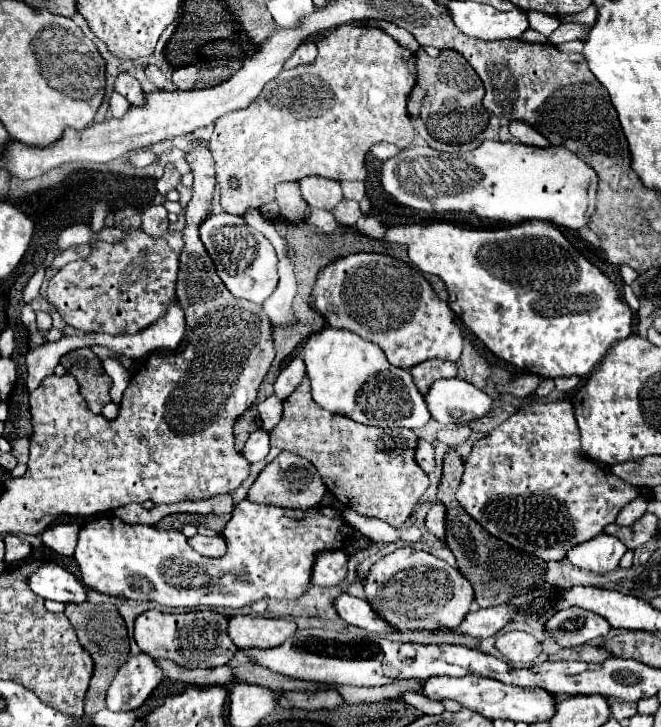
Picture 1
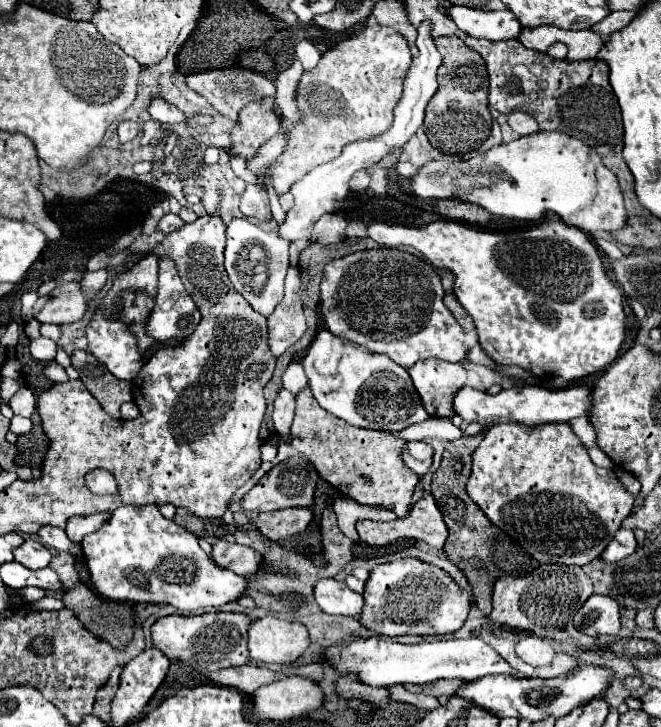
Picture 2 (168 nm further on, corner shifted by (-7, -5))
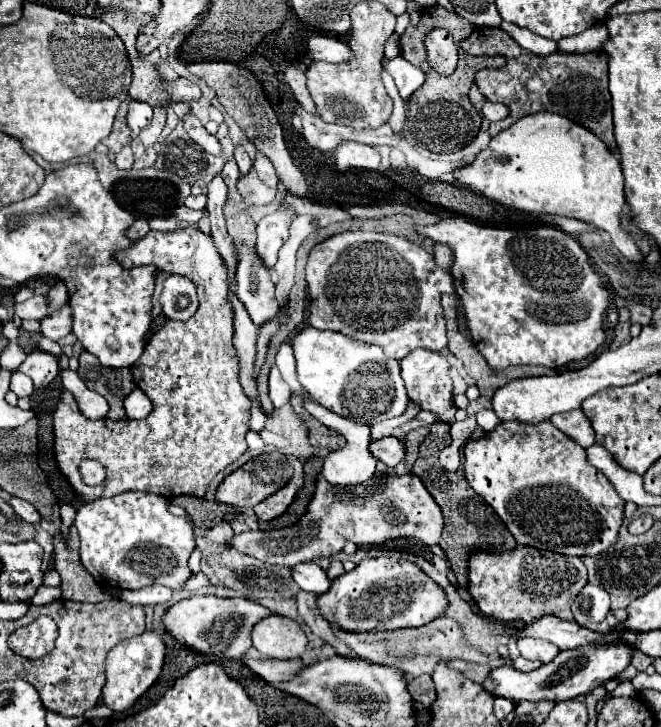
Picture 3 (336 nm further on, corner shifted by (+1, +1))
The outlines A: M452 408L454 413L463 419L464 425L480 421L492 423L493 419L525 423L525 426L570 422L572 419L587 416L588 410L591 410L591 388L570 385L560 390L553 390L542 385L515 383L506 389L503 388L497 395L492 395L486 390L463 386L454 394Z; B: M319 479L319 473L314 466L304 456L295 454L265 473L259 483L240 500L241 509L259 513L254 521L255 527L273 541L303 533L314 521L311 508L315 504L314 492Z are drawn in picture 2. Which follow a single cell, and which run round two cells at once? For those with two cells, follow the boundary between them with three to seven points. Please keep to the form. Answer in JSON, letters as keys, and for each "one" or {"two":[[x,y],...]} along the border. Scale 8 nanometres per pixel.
{"A":"one","B":{"two":[[310,508],[285,507],[279,510],[264,511],[259,514]]}}

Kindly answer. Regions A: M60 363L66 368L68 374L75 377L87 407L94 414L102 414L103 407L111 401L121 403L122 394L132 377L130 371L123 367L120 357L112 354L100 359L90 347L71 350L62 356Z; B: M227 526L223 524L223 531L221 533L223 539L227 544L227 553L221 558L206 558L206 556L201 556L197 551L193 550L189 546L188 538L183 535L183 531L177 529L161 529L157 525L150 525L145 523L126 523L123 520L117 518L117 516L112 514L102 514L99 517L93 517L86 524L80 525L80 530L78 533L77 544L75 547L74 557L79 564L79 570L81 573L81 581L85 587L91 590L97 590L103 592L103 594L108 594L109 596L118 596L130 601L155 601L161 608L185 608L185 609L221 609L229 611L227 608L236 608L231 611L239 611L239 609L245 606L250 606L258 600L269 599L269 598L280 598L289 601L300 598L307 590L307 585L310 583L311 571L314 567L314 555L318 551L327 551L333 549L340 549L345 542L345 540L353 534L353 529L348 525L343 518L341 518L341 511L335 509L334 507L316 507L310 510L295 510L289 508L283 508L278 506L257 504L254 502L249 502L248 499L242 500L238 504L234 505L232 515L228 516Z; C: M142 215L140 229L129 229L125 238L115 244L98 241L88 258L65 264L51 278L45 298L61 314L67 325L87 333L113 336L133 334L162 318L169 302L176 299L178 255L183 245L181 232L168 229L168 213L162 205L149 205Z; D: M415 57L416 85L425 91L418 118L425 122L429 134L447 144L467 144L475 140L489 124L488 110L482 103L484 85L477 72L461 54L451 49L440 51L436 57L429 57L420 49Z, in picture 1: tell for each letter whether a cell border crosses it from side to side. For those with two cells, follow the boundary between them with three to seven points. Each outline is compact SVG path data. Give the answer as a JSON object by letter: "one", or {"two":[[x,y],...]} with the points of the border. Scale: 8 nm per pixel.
{"A":{"two":[[101,359],[100,364],[112,381],[109,390],[111,400]]},"B":"one","C":{"two":[[167,228],[160,237],[150,237],[140,229]]},"D":"one"}

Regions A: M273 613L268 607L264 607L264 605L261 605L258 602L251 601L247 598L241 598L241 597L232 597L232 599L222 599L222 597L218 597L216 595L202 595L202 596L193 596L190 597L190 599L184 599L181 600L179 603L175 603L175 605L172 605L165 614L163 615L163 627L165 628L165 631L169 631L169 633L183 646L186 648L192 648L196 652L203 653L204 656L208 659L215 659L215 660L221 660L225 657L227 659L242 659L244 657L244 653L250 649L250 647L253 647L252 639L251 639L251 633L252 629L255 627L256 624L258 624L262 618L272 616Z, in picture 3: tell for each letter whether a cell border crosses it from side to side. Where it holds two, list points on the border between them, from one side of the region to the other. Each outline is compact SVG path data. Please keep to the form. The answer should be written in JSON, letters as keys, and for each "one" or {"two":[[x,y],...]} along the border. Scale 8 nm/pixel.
{"A":"one"}

